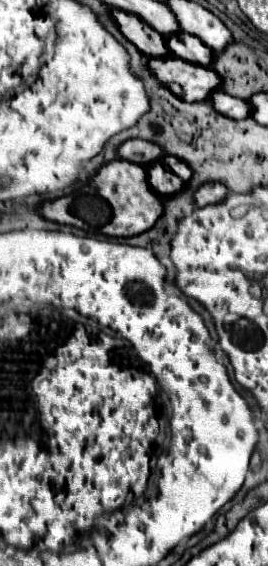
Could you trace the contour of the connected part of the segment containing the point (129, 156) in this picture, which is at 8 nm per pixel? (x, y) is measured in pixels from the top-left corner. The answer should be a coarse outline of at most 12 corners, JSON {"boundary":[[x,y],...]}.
{"boundary":[[130,139],[120,145],[120,159],[138,165],[162,159],[152,141]]}

